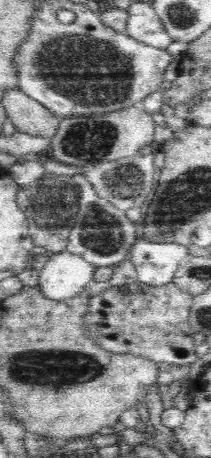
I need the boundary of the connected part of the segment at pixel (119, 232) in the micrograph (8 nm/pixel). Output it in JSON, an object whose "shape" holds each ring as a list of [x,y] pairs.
{"shape":[[[85,174],[75,175],[73,180],[79,185],[80,199],[77,220],[70,228],[67,252],[80,256],[89,264],[97,268],[119,265],[130,258],[131,247],[140,239],[140,208],[129,209],[127,212],[115,208],[111,203],[100,200],[95,194],[93,185],[89,183]]]}

